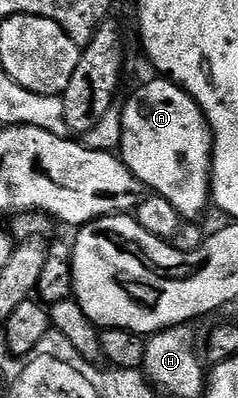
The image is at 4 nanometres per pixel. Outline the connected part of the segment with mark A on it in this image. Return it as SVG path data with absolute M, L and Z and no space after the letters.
M154 77L154 80L139 93L138 99L134 99L127 105L126 111L121 112L122 116L122 142L120 144L120 158L122 162L128 165L128 169L134 174L141 183L144 184L153 194L162 195L168 201L172 201L172 205L176 205L176 209L182 214L183 220L194 221L199 217L198 214L212 203L212 172L214 170L214 137L210 134L210 126L206 123L206 114L200 109L200 105L192 96L178 86L176 83L171 83L165 77Z

